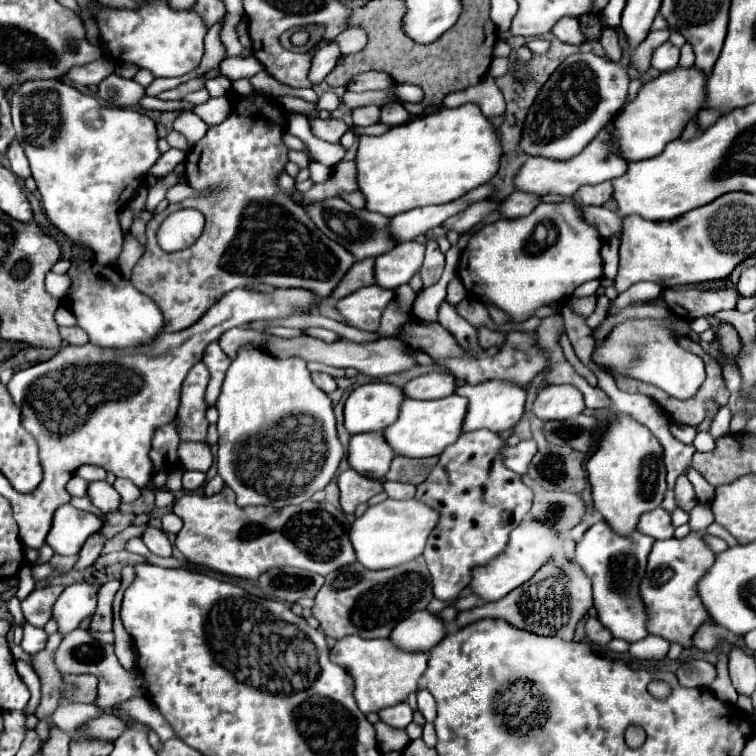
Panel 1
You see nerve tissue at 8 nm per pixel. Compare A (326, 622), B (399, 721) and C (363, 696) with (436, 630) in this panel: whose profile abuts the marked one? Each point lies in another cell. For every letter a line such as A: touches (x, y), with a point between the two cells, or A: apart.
A: touches (403, 620)
B: apart
C: touches (405, 651)

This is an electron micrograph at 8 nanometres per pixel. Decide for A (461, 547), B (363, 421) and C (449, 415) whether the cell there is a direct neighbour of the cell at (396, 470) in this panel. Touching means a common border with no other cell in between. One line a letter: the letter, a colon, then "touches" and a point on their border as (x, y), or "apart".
A: touches (430, 471)
B: apart
C: touches (416, 458)

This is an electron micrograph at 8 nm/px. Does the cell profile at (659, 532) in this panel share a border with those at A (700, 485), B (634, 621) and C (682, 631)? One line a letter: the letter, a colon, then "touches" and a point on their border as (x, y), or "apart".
A: apart
B: touches (645, 533)
C: touches (663, 539)

